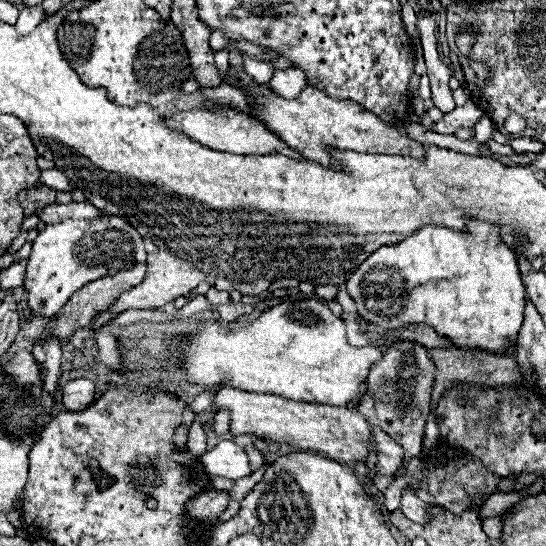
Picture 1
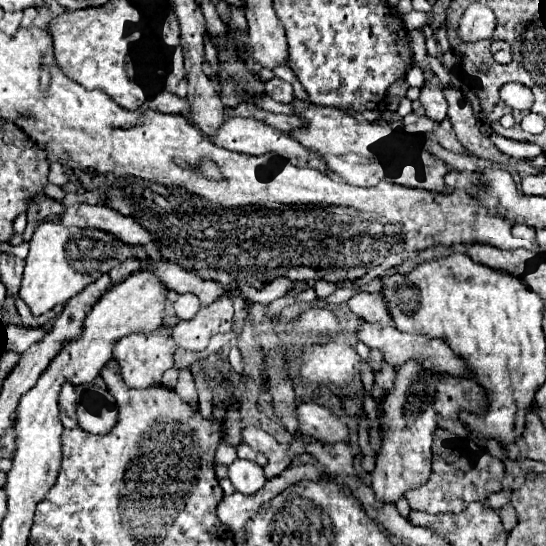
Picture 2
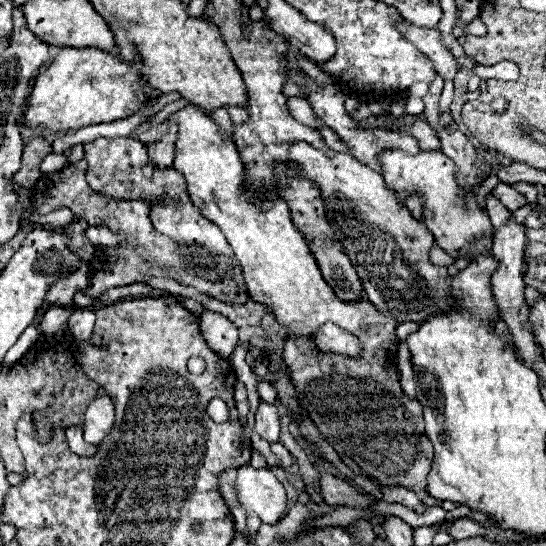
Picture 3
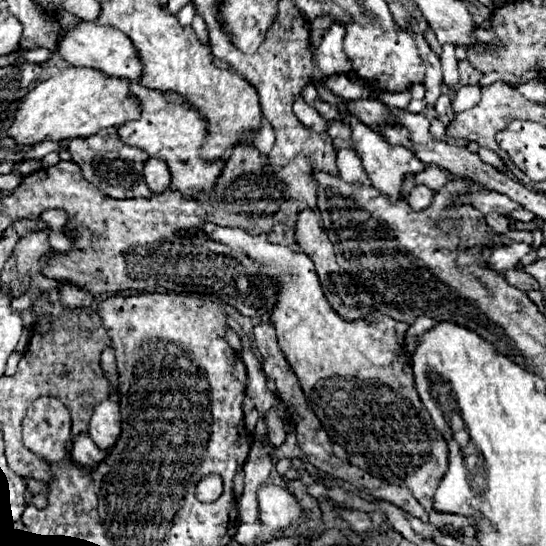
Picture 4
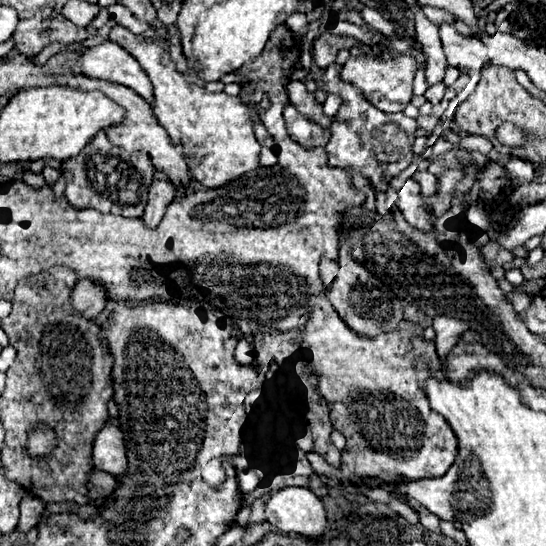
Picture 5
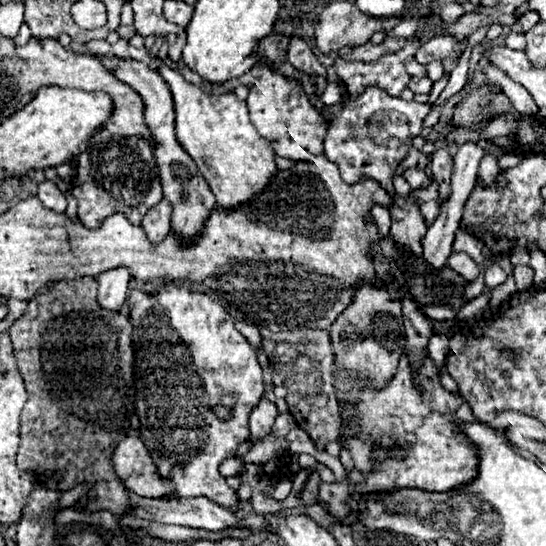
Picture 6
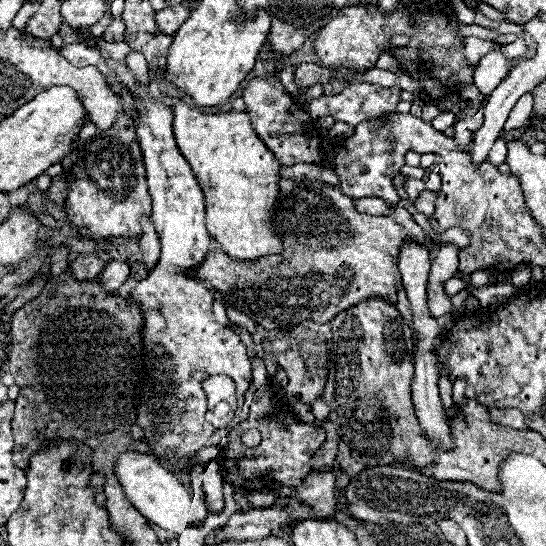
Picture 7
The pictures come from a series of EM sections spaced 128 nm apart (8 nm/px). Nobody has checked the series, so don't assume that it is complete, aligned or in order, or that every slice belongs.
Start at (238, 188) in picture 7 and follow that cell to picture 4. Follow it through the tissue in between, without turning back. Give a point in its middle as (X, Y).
(174, 59)

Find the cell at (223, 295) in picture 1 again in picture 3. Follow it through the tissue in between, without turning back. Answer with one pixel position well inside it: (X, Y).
(222, 337)

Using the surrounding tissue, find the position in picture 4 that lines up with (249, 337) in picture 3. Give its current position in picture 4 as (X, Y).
(249, 333)

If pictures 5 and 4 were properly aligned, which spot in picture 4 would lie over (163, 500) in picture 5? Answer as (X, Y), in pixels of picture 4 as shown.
(167, 493)

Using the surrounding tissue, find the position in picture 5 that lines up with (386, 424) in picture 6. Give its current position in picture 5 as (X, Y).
(387, 410)

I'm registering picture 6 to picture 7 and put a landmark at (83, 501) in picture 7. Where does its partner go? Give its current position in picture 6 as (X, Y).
(91, 501)

